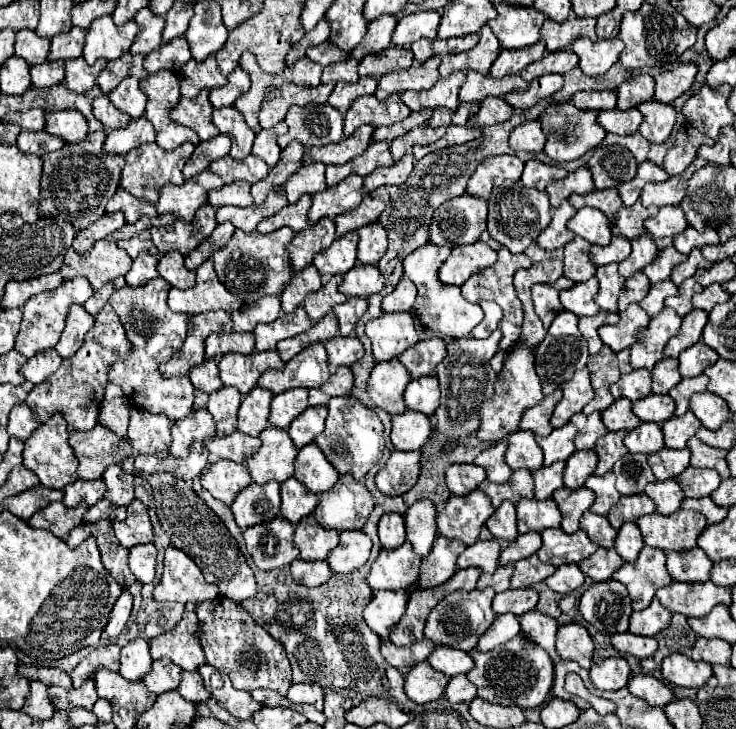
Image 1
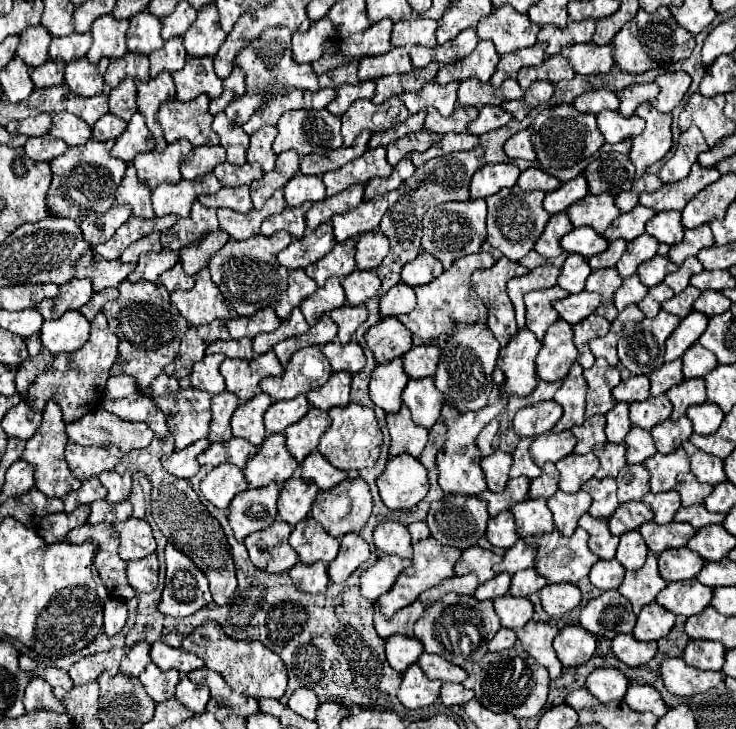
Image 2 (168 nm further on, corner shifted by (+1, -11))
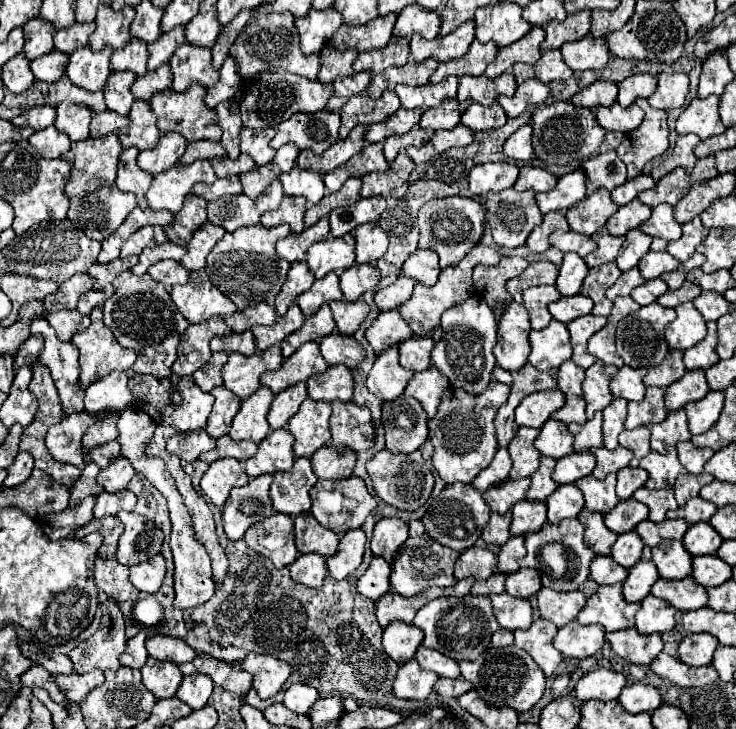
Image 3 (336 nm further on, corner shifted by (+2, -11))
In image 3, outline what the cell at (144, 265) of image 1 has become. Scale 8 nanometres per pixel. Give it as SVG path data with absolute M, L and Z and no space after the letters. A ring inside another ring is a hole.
M168 243L156 245L156 247L146 247L146 249L142 251L142 255L140 255L138 265L132 267L132 271L134 271L136 275L144 275L144 273L148 273L148 269L150 269L154 263L158 263L158 261L162 261L162 259L174 259L172 253L182 253L182 249L184 249L184 253L186 253L186 247L180 247L180 245L174 245L174 243L170 243L170 247L168 247ZM166 251L170 251L170 255L166 255Z

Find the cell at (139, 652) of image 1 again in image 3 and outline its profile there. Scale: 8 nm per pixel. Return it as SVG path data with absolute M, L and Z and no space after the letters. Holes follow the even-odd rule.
M138 633L138 635L134 635L132 639L128 639L126 651L120 655L120 663L122 663L122 665L126 665L126 667L130 667L130 669L140 669L140 667L144 667L146 657L148 657L146 647L144 647L144 639L146 639L144 633Z

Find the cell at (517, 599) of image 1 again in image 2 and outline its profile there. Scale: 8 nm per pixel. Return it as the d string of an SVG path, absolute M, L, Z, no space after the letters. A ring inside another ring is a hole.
M501 595L499 599L493 599L495 613L501 619L501 627L507 629L519 629L533 617L533 603L525 597L513 597L513 595Z

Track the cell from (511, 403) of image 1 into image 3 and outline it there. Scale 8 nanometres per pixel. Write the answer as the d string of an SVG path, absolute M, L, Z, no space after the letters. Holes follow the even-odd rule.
M512 303L498 321L498 343L494 347L494 357L502 369L520 371L528 363L528 333L530 321L526 309L518 303Z

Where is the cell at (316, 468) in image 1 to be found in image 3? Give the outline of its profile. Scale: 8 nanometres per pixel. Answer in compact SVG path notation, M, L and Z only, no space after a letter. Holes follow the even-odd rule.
M330 445L318 449L310 459L318 479L348 479L356 465L356 455L352 451L338 455Z

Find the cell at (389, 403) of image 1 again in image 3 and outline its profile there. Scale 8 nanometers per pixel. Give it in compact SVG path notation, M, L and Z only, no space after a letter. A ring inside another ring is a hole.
M398 347L388 349L386 353L382 353L374 367L368 373L368 389L378 395L378 399L382 401L392 401L398 399L408 381L410 381L412 371L406 371L400 363L398 363Z

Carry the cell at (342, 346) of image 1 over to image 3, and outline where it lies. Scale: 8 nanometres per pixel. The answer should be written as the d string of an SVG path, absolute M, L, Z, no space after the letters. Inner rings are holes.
M342 333L326 335L320 341L320 351L322 351L322 357L326 359L328 365L342 363L348 369L356 369L366 359L364 347L354 337L342 335Z

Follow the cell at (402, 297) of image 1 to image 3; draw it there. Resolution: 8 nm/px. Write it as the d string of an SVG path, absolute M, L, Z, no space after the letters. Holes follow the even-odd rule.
M400 275L392 285L388 285L386 289L376 291L374 295L374 303L380 311L390 311L390 309L398 309L402 303L406 303L412 297L412 289L414 289L416 281L410 277Z

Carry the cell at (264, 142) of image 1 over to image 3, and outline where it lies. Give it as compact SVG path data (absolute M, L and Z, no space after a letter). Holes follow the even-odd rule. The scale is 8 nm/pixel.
M244 127L242 129L242 135L240 135L240 151L250 155L256 165L268 165L274 157L274 149L270 147L270 139L276 135L276 131L272 127L266 127L266 129L248 129Z

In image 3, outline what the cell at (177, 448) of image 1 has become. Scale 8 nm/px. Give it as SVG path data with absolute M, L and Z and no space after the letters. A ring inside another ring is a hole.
M134 375L128 381L128 387L134 395L134 405L140 411L146 411L154 419L154 423L174 425L180 433L190 433L206 427L206 419L210 415L214 397L210 393L204 393L192 377L170 375L170 379L154 379L150 375Z

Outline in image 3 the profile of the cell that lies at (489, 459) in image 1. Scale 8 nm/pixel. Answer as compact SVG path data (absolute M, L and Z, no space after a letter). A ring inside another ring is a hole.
M498 449L492 463L480 471L480 475L472 481L472 485L478 489L478 491L488 491L490 487L494 485L500 485L508 479L508 473L512 469L512 463L510 463L510 453L506 449Z

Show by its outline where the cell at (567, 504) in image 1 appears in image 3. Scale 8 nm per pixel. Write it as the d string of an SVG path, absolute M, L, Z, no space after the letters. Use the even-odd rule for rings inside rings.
M560 485L548 499L548 521L552 525L558 525L562 519L570 517L574 519L582 507L584 507L584 499L582 499L582 491L578 491L576 485Z

